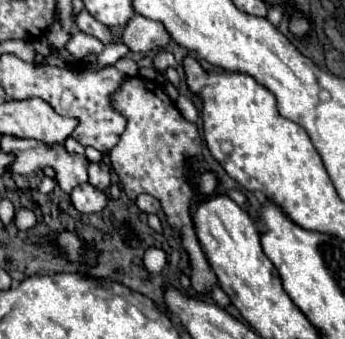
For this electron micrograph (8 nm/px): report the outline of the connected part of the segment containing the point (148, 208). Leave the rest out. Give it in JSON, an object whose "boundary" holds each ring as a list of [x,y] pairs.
{"boundary":[[[141,193],[141,195],[137,197],[137,207],[139,207],[141,211],[145,211],[145,213],[157,213],[157,211],[161,209],[159,201],[157,201],[155,197],[147,195],[147,193]]]}

